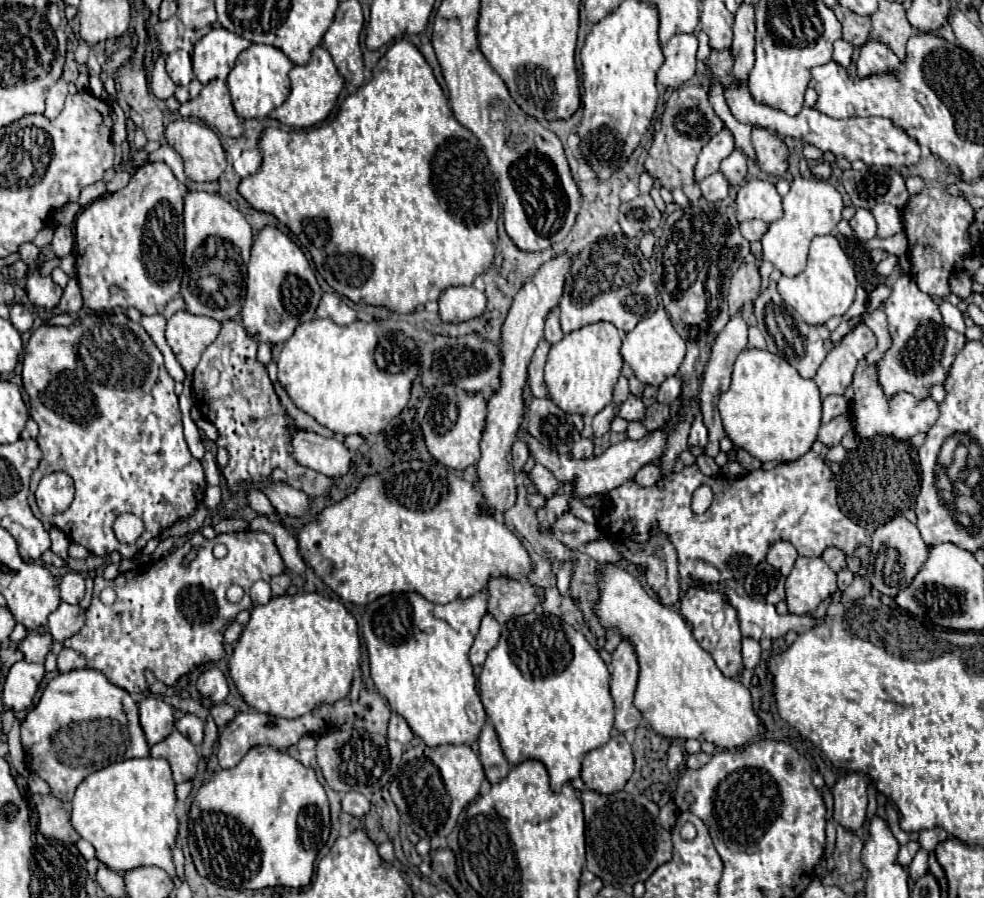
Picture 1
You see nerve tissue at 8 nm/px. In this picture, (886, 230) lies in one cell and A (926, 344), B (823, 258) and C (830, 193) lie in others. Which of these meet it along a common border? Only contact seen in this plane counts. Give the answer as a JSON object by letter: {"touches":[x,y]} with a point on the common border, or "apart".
{"A":"apart","B":"apart","C":"apart"}

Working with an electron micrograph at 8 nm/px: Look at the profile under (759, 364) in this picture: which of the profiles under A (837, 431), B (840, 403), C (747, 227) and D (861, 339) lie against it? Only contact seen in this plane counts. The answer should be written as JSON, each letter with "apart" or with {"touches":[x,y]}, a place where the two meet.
{"A":{"touches":[818,431]},"B":{"touches":[821,411]},"C":"apart","D":{"touches":[817,388]}}

